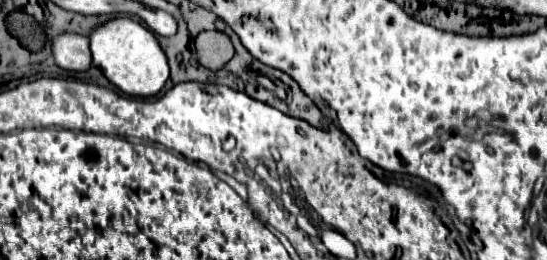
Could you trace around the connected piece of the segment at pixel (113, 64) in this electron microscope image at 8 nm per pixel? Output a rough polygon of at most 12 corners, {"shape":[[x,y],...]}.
{"shape":[[130,17],[90,33],[94,65],[126,95],[170,75],[156,37]]}

